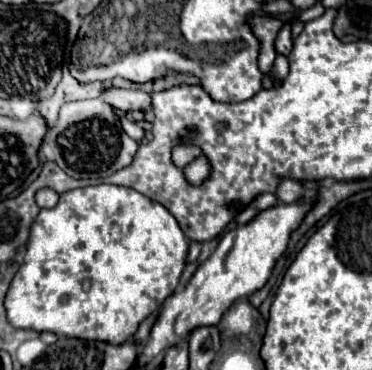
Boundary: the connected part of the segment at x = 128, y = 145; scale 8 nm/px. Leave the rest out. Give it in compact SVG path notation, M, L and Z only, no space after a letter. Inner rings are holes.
M86 99L86 101L70 101L60 109L60 117L56 125L50 129L46 137L46 145L52 151L52 161L74 179L102 179L120 171L128 163L138 149L138 143L128 137L122 129L120 115L104 103L102 99Z

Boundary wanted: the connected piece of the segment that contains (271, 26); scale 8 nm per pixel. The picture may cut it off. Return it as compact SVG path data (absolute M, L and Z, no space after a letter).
M250 15L248 17L248 25L252 27L252 33L257 37L260 43L260 53L258 53L258 69L266 75L270 75L272 71L272 63L276 57L276 49L274 49L274 39L278 35L278 31L286 25L284 21L280 21L278 17L272 15Z

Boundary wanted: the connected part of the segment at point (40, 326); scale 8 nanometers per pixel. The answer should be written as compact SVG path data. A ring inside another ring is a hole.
M92 185L92 187L82 187L82 189L72 189L60 195L60 201L56 207L52 209L42 209L36 217L36 221L32 223L32 231L28 237L28 251L24 257L24 263L18 267L18 273L14 275L6 299L4 299L4 307L6 307L6 315L8 315L8 323L16 329L32 329L32 331L50 331L58 337L76 337L76 339L92 339L92 341L104 341L104 343L112 343L112 345L122 345L124 341L128 341L138 325L154 311L158 311L164 303L164 299L168 299L168 295L172 295L178 287L178 279L182 275L182 269L186 265L186 253L188 253L188 239L182 233L178 221L170 215L170 211L148 199L146 195L128 189L128 187L118 187L118 185Z

